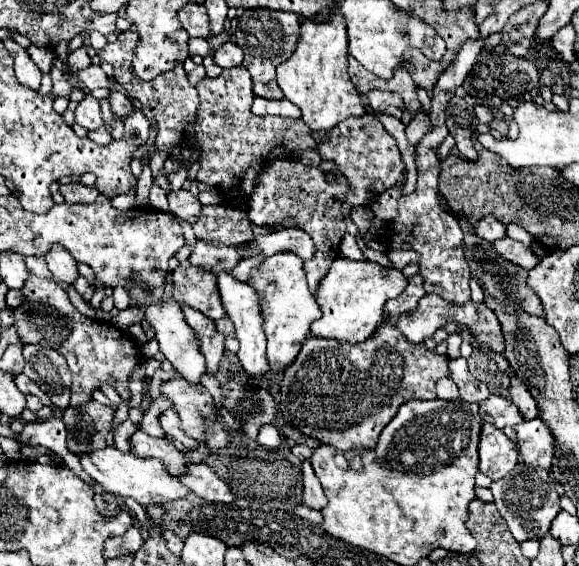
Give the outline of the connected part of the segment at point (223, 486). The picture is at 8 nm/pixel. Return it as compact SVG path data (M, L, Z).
M205 464L199 466L191 466L189 474L179 476L179 480L197 496L201 496L207 502L225 502L231 504L235 500L235 494L231 494L231 488L227 486L227 482L211 468Z

